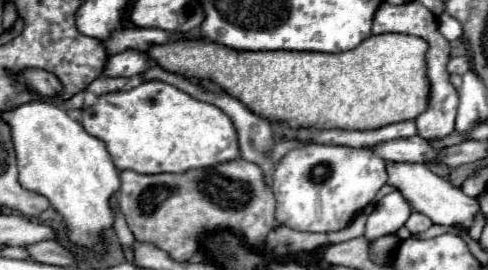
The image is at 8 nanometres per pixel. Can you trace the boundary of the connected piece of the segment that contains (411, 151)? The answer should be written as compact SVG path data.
M420 135L406 137L406 139L392 139L368 149L388 163L400 163L400 161L426 163L426 161L436 161L436 155L440 153L438 149L432 149L430 143Z

